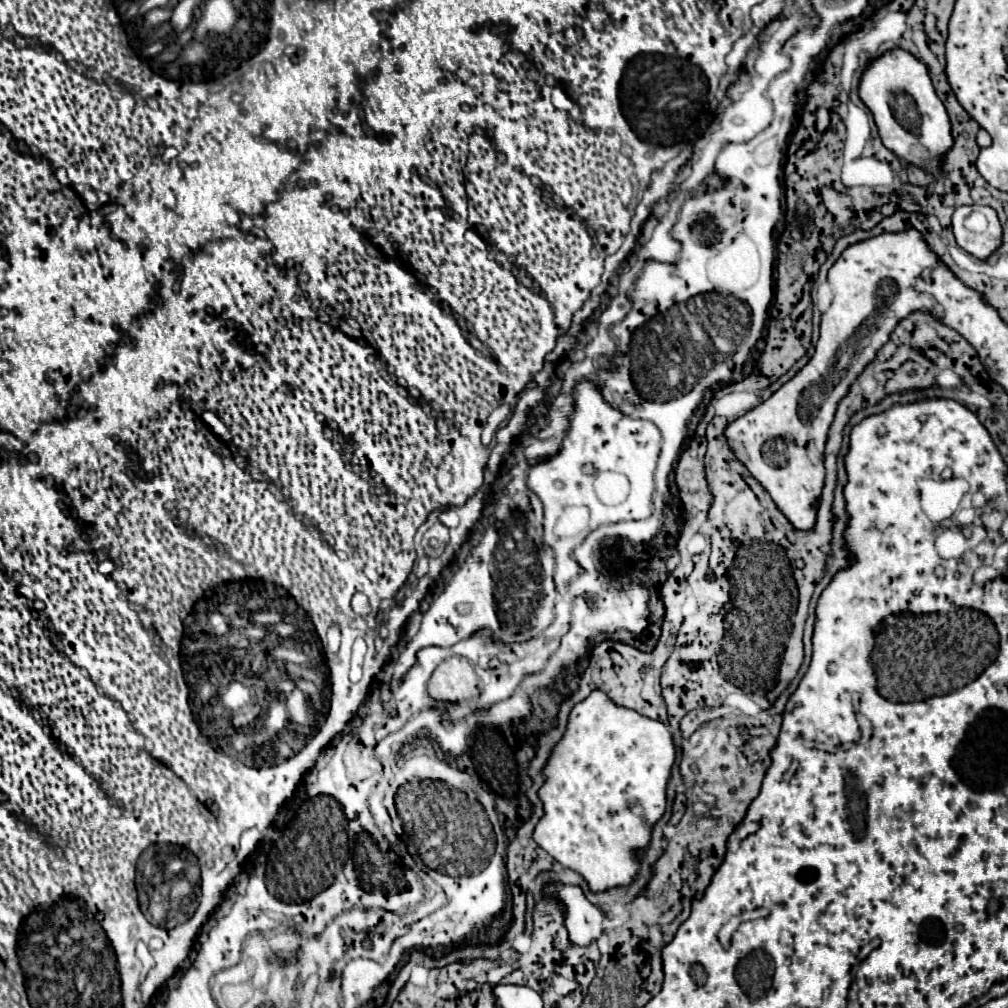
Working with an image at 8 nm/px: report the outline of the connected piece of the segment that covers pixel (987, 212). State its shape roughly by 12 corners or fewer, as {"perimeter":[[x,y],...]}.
{"perimeter":[[989,206],[953,212],[963,250],[985,260],[1001,244],[1001,224]]}

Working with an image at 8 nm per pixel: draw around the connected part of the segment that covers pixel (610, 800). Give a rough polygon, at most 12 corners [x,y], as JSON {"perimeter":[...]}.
{"perimeter":[[599,688],[541,770],[533,840],[627,886],[665,812],[665,724]]}

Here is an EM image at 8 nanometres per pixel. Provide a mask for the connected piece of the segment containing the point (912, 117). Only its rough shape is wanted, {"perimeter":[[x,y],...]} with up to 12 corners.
{"perimeter":[[869,60],[859,98],[883,144],[939,172],[951,124],[927,66]]}

